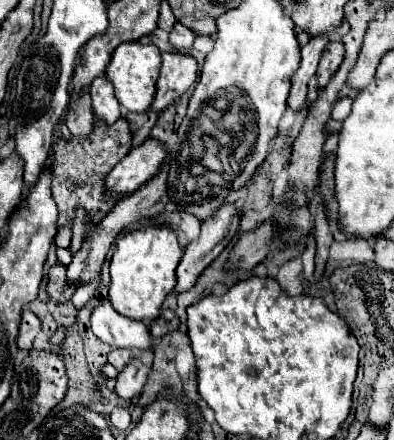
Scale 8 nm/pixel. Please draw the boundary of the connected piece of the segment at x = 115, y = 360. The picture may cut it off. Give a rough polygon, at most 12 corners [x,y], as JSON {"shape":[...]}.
{"shape":[[113,349],[109,363],[121,371],[129,359],[129,349]]}

